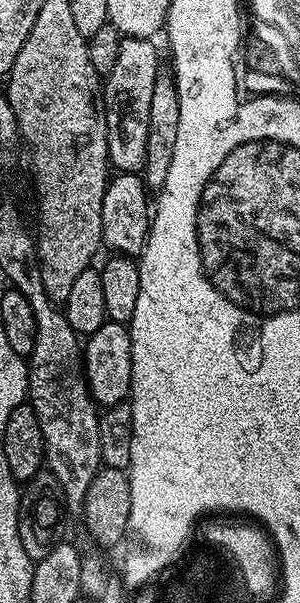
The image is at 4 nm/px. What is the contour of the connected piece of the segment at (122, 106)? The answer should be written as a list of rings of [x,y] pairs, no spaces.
[[[124,37],[119,46],[119,58],[111,74],[103,80],[107,150],[109,163],[118,173],[140,173],[147,158],[147,130],[151,118],[151,93],[159,71],[157,48],[153,40]]]

